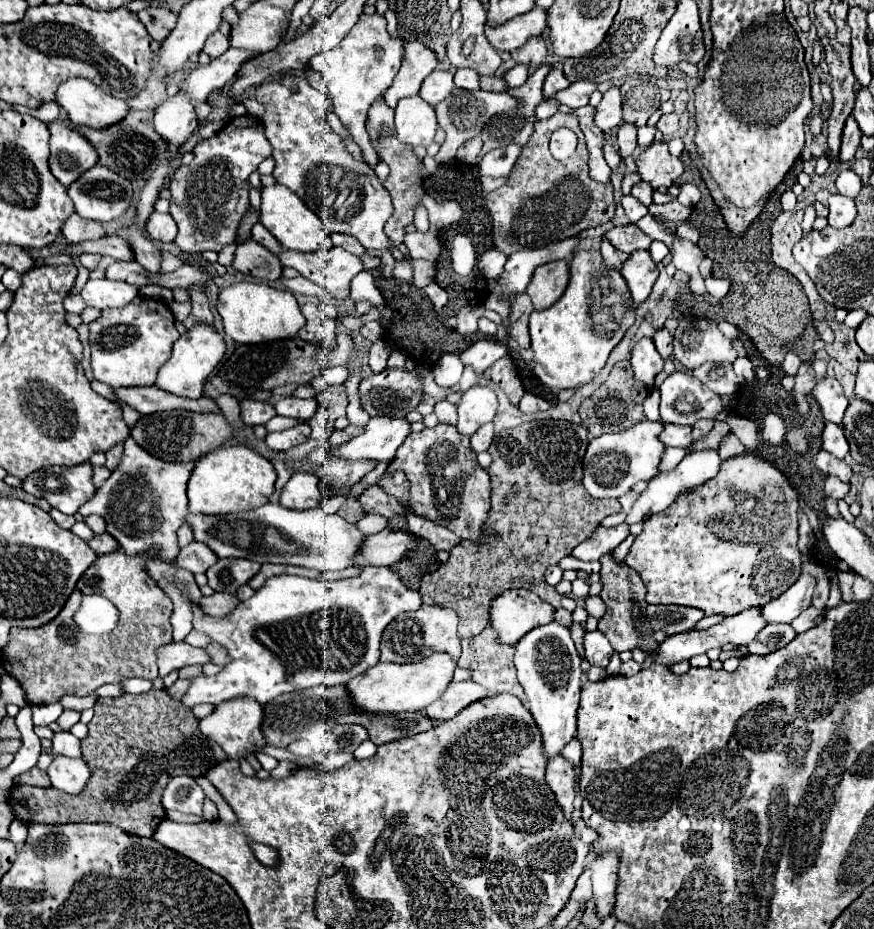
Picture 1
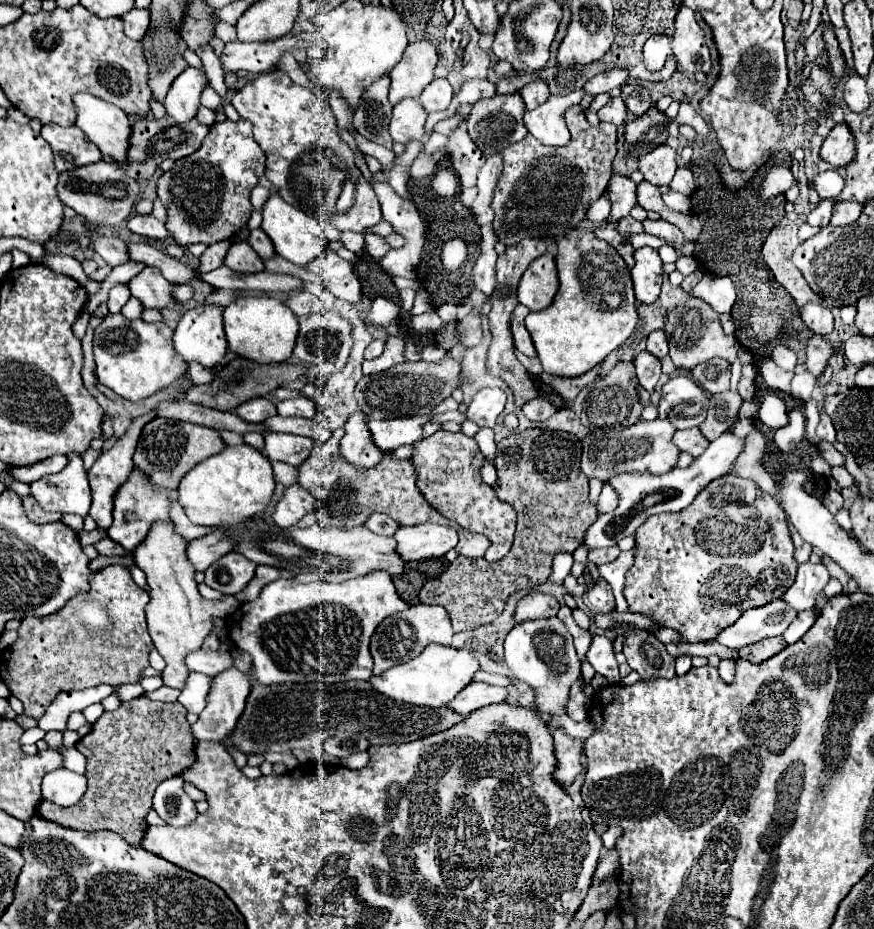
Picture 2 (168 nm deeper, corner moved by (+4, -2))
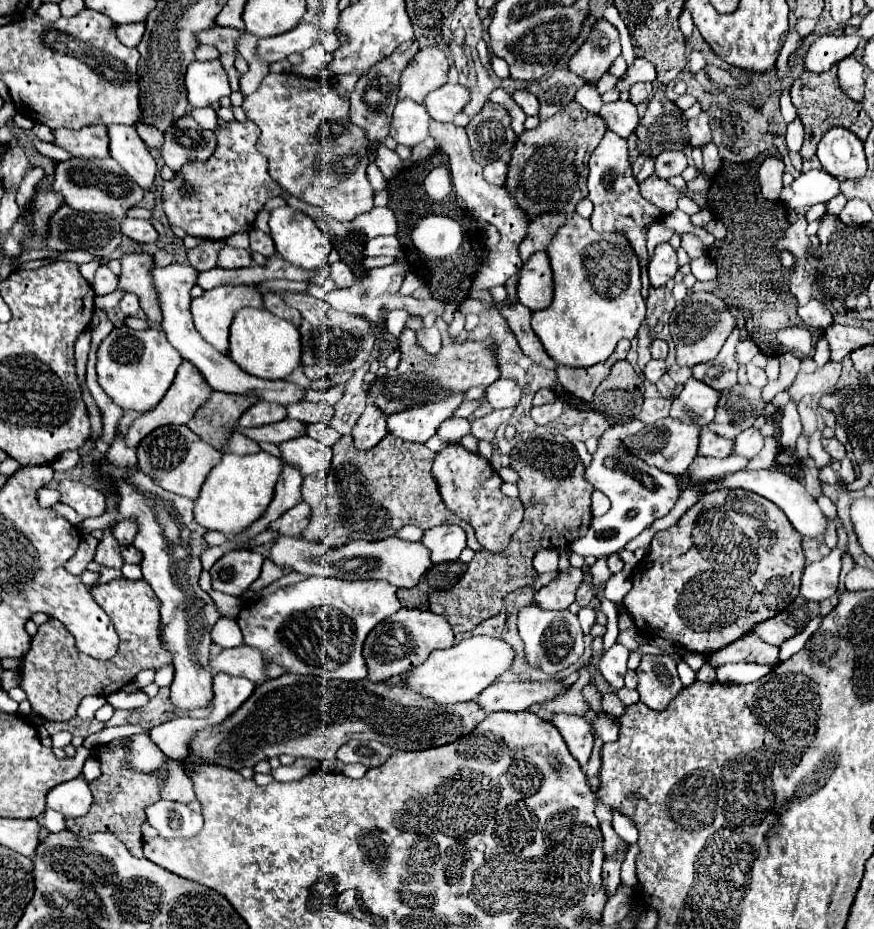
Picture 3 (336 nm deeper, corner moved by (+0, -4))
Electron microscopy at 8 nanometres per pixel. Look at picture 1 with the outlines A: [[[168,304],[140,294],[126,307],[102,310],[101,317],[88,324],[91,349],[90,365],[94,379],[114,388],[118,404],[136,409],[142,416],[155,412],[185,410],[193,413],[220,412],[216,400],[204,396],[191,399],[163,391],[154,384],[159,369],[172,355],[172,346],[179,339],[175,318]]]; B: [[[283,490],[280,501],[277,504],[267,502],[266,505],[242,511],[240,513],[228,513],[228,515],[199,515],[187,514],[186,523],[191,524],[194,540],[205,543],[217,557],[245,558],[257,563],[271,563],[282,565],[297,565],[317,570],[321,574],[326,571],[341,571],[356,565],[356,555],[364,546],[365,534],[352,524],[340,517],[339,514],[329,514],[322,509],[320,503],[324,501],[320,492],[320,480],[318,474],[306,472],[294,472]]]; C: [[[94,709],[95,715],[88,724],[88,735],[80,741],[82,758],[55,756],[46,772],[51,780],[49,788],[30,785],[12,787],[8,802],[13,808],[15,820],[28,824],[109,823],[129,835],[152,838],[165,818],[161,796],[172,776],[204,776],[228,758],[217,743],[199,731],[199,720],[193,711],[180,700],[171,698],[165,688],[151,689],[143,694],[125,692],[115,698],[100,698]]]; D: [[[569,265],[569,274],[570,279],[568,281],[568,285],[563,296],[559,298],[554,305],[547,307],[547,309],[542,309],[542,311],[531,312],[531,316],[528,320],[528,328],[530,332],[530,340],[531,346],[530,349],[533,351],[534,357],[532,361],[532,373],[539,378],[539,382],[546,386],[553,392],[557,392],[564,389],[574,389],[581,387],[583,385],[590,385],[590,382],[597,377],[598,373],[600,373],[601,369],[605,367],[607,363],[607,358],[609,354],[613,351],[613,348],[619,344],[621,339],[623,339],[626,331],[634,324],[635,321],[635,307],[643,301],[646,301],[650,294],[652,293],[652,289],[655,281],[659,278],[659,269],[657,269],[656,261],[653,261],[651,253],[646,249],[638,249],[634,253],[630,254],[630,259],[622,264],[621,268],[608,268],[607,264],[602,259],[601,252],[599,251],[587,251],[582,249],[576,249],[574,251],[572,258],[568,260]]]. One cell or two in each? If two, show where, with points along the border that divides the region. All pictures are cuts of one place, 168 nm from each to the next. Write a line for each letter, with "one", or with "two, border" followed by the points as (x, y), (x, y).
A: two, border (153, 384), (118, 387), (115, 390)
B: two, border (278, 502), (287, 508), (294, 509), (308, 509), (319, 506)
C: two, border (83, 757), (90, 776), (86, 785), (78, 794), (69, 795), (51, 786)
D: two, border (620, 268), (619, 272), (623, 276), (632, 300), (636, 305)

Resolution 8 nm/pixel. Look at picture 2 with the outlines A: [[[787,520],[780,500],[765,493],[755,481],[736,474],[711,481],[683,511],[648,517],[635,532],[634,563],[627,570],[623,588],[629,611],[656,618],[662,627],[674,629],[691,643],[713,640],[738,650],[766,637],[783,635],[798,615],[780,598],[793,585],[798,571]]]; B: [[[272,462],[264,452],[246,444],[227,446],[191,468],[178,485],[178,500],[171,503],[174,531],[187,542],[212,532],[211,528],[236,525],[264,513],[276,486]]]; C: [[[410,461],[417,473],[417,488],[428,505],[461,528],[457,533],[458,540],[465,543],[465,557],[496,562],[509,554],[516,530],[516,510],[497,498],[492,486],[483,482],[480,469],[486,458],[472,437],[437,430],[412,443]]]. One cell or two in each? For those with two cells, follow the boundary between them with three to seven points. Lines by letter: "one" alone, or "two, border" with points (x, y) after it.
A: two, border (780, 598), (760, 606), (747, 608), (729, 626), (723, 628), (713, 640)
B: two, border (178, 500), (184, 513), (192, 522), (204, 525), (210, 529)
C: two, border (461, 529), (483, 534), (489, 540), (484, 557)

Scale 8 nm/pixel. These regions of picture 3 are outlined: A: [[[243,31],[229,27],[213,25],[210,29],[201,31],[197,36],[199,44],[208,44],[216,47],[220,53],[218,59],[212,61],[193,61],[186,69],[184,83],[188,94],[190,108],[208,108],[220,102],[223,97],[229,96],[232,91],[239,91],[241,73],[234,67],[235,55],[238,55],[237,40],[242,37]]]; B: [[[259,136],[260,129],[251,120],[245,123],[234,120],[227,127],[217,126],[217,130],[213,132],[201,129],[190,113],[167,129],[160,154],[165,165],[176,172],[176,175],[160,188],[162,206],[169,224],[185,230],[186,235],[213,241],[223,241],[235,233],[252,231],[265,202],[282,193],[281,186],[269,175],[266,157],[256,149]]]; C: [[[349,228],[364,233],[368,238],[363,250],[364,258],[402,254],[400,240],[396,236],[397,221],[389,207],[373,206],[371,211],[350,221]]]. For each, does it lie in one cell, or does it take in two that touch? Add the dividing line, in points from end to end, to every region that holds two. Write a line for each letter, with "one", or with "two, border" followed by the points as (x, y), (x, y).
A: two, border (218, 58), (227, 75), (229, 87), (232, 90)
B: two, border (214, 132), (217, 142), (211, 156), (204, 161), (187, 162), (176, 172)
C: two, border (395, 235), (378, 235), (368, 238)

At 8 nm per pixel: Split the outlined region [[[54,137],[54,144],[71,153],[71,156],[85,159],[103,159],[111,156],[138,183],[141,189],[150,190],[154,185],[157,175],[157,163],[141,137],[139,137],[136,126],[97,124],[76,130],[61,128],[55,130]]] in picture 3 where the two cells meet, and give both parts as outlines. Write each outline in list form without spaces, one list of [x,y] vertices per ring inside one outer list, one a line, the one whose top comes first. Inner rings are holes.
[[[103,124],[92,125],[88,127],[82,127],[81,129],[71,130],[71,129],[56,129],[54,132],[55,141],[54,144],[58,147],[62,147],[71,156],[77,158],[99,158],[103,159],[105,157],[110,157],[109,152],[109,136],[108,136],[108,126]]]
[[[111,124],[108,136],[110,156],[141,189],[150,190],[157,175],[157,163],[139,137],[136,126]]]

